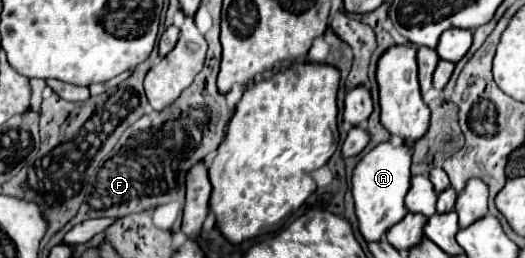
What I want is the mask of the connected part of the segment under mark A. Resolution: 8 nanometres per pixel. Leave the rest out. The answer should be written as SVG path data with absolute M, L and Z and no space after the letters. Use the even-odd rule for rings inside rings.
M389 138L387 142L377 144L371 152L367 152L355 166L351 178L351 192L355 202L355 212L359 218L359 230L367 242L383 240L387 228L397 224L407 214L405 194L409 190L411 180L411 146L399 138Z

